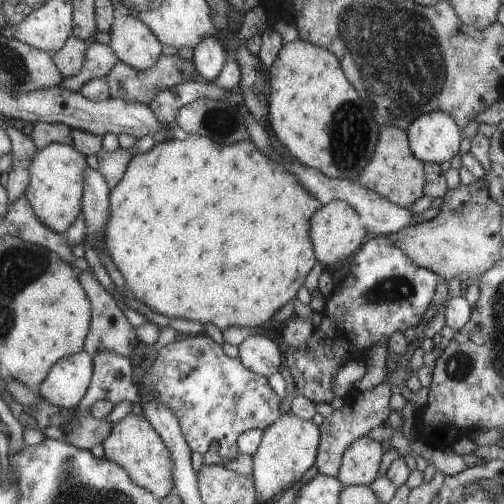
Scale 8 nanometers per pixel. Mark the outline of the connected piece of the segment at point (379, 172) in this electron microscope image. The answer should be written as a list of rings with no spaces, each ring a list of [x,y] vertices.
[[[382,126],[372,158],[367,166],[360,170],[357,182],[390,203],[407,207],[417,199],[417,196],[421,196],[424,168],[423,162],[412,153],[408,145],[407,132],[392,126]]]

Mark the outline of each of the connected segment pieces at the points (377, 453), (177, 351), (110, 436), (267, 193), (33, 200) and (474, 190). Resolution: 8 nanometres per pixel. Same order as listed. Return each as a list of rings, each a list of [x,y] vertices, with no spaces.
[[[366,435],[355,439],[342,454],[336,478],[342,485],[367,485],[377,477],[383,450]]]
[[[198,333],[179,336],[178,338],[175,338],[174,341],[161,347],[158,350],[155,361],[148,368],[147,372],[143,374],[143,378],[141,378],[140,383],[142,384],[142,388],[139,389],[139,400],[141,397],[149,395],[152,399],[157,399],[160,403],[165,403],[173,411],[175,418],[178,420],[185,442],[189,445],[192,452],[199,452],[199,454],[203,454],[204,452],[207,452],[207,450],[211,450],[211,448],[213,448],[213,450],[215,450],[221,458],[234,458],[238,453],[238,446],[236,443],[238,434],[249,429],[264,429],[266,426],[271,425],[272,422],[280,416],[279,403],[281,398],[276,394],[276,391],[272,389],[271,384],[268,382],[268,377],[261,376],[256,372],[251,372],[251,370],[243,366],[243,363],[238,359],[238,357],[227,357],[223,353],[221,345],[215,343],[204,333],[202,336],[199,336]]]
[[[129,411],[123,418],[110,426],[109,432],[101,438],[100,443],[104,448],[104,457],[111,462],[116,462],[128,471],[137,486],[154,494],[157,499],[162,499],[173,490],[171,452],[164,445],[163,439],[156,433],[152,423],[143,414],[135,415]]]
[[[196,134],[188,135],[184,140],[157,140],[150,150],[129,159],[121,180],[109,191],[108,201],[109,218],[103,240],[108,256],[133,296],[153,312],[167,318],[183,318],[184,321],[195,321],[202,325],[214,324],[220,331],[229,326],[238,326],[245,330],[259,327],[259,324],[271,319],[275,310],[279,310],[297,294],[297,290],[303,286],[305,276],[315,264],[316,256],[313,256],[314,247],[308,232],[311,228],[311,216],[322,204],[300,185],[296,175],[285,170],[276,159],[269,158],[258,150],[249,140],[225,145]]]
[[[49,143],[42,149],[37,150],[36,157],[30,162],[30,179],[27,188],[24,190],[24,197],[32,206],[36,217],[53,232],[64,233],[73,224],[73,220],[79,214],[79,198],[81,198],[81,188],[84,188],[84,170],[87,169],[85,157],[79,154],[72,146],[65,143]]]
[[[485,176],[474,178],[470,184],[464,180],[455,188],[447,189],[445,199],[441,198],[440,209],[435,217],[414,224],[414,226],[400,228],[396,233],[386,235],[394,247],[401,249],[417,267],[425,267],[433,270],[441,278],[446,280],[456,278],[462,280],[475,280],[487,272],[500,260],[499,248],[503,244],[499,236],[499,222],[502,219],[502,207],[487,194],[487,182]]]

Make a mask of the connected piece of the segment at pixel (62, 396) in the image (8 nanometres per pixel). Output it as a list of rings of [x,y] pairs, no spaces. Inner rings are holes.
[[[81,350],[55,362],[35,390],[50,405],[74,410],[91,384],[91,376],[92,357]]]

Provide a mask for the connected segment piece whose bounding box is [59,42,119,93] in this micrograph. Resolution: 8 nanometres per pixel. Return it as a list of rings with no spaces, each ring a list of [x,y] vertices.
[[[91,42],[91,45],[86,48],[86,56],[81,70],[73,76],[63,78],[59,86],[77,93],[83,84],[107,76],[112,66],[118,61],[117,55],[108,44]]]

